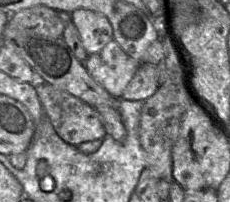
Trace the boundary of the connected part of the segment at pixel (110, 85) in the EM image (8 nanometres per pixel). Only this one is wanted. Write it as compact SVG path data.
M112 40L98 53L89 55L84 62L87 72L115 98L122 98L140 63L127 55L119 44Z

